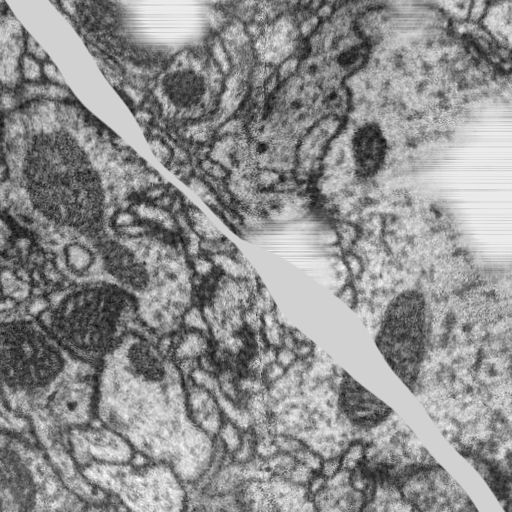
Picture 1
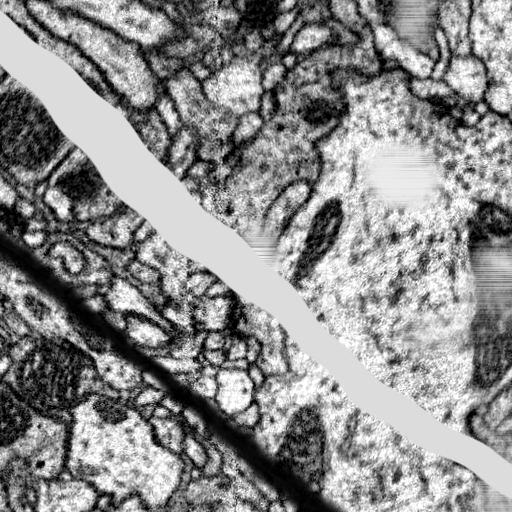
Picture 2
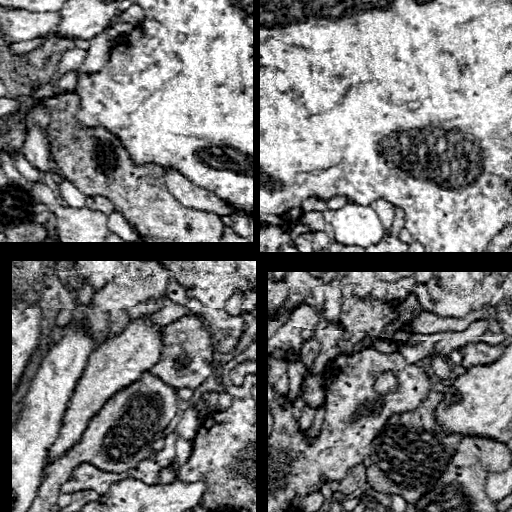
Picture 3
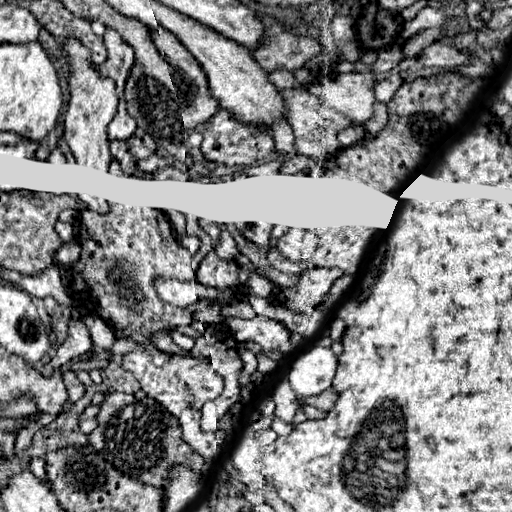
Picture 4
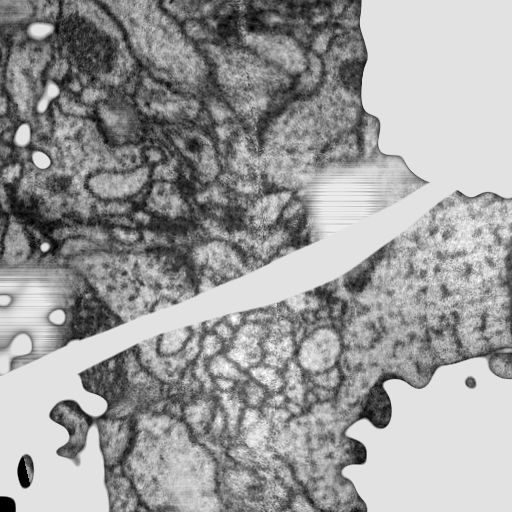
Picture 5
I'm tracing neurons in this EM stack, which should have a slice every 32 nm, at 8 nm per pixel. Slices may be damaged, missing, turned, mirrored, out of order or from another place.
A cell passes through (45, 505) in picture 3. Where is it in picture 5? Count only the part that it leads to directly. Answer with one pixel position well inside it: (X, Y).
(86, 33)

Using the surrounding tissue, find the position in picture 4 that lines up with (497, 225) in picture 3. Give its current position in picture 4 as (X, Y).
(305, 511)

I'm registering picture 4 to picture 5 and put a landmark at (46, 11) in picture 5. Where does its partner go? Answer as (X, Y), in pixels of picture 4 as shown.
(117, 60)

